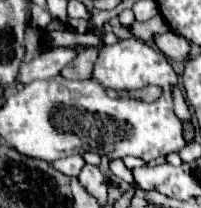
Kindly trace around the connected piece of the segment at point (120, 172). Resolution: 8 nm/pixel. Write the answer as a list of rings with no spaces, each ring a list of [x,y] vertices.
[[[109,158],[109,168],[111,168],[111,172],[113,172],[117,178],[121,178],[123,182],[135,186],[135,184],[131,182],[131,172],[125,168],[123,160],[119,160],[119,158]]]

